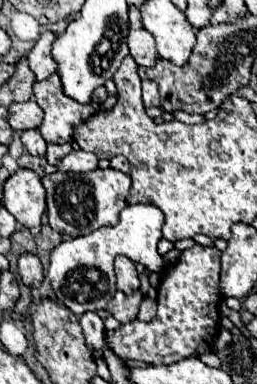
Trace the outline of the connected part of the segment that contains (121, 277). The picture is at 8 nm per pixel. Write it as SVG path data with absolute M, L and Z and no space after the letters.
M118 256L114 260L114 268L116 268L116 276L118 276L118 288L124 294L132 294L134 290L140 288L138 270L136 270L136 266L134 266L132 260L128 260L126 256Z

